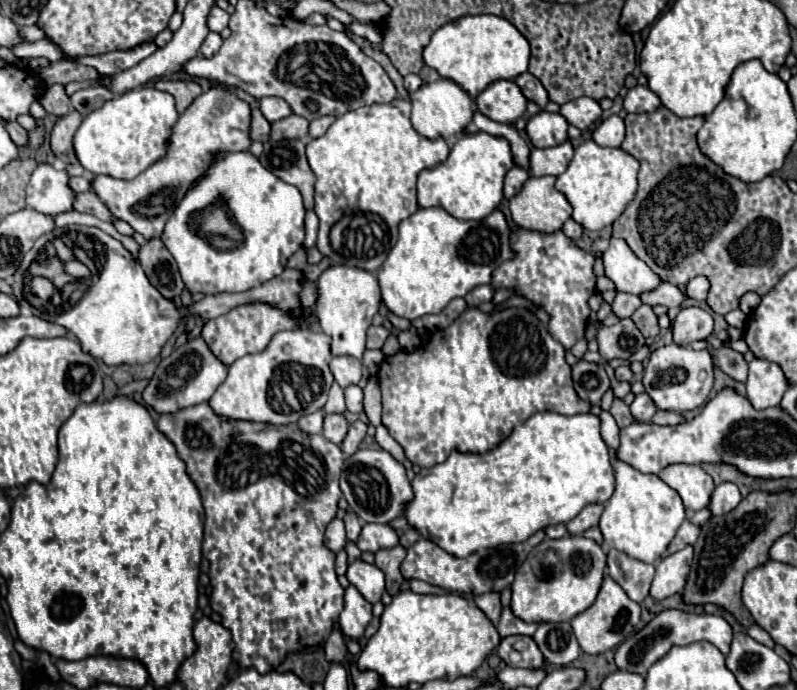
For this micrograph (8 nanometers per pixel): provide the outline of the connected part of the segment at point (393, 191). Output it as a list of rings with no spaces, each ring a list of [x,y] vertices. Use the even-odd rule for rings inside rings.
[[[396,98],[394,102],[388,104],[372,104],[364,106],[358,110],[350,110],[342,116],[336,118],[336,122],[318,138],[310,140],[306,146],[306,156],[312,172],[316,174],[316,206],[314,212],[320,218],[320,228],[318,228],[318,250],[330,258],[334,254],[334,248],[330,246],[328,232],[342,214],[350,214],[354,210],[366,210],[378,214],[386,226],[390,226],[390,234],[398,234],[398,224],[412,216],[418,210],[416,202],[416,178],[424,168],[432,168],[438,162],[448,158],[448,144],[444,138],[422,138],[410,122],[410,100]]]

